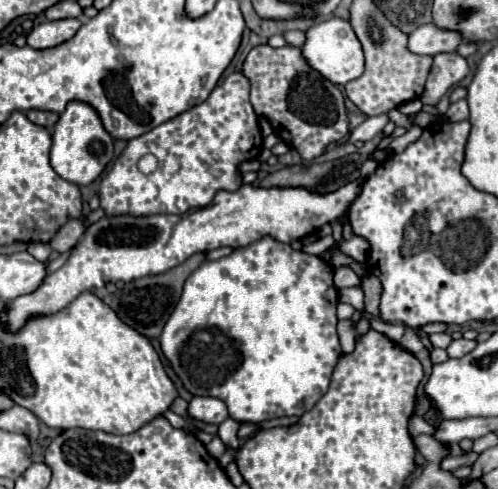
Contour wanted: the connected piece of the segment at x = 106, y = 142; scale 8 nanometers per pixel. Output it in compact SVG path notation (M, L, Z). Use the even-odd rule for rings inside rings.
M69 102L53 128L51 166L69 182L91 184L113 158L113 136L103 128L97 110L87 102Z

